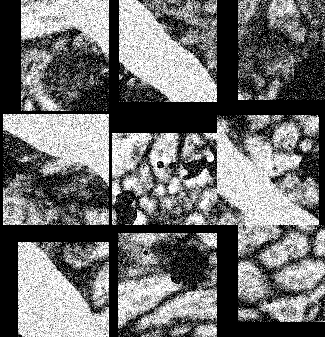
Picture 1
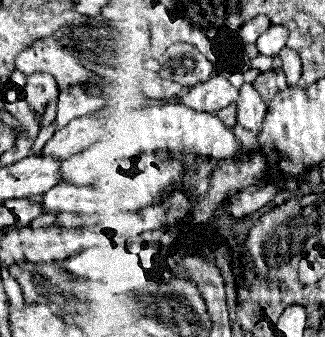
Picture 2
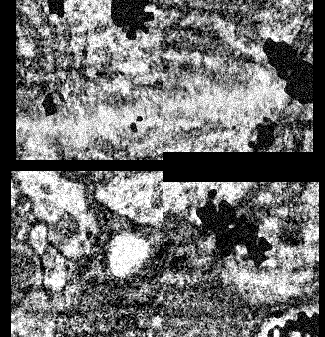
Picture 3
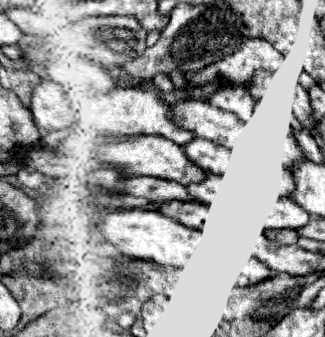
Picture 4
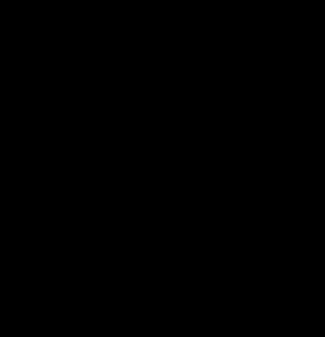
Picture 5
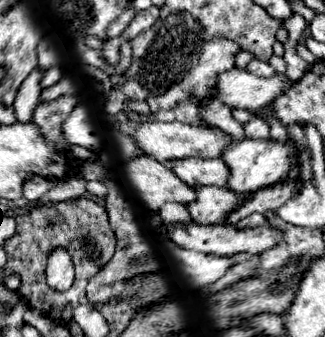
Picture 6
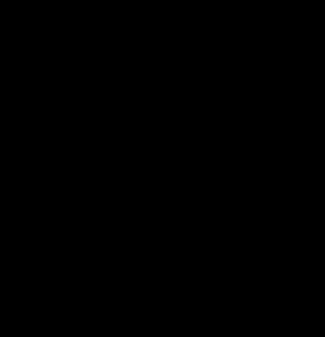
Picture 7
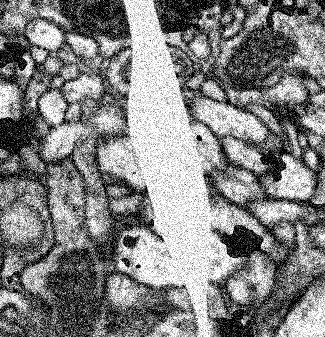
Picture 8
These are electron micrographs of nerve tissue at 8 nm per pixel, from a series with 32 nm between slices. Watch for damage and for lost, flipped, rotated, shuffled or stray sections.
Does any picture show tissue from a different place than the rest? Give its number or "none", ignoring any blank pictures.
3

